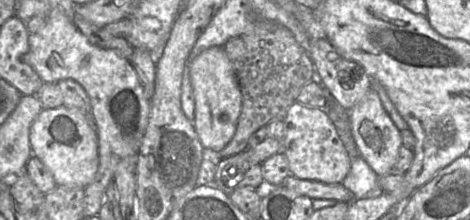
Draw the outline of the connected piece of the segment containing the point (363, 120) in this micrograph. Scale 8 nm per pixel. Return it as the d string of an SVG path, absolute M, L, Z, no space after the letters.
M371 89L349 111L349 120L358 156L361 156L367 162L377 176L385 175L395 166L399 149L402 146L402 138L401 131L393 123L374 90Z

